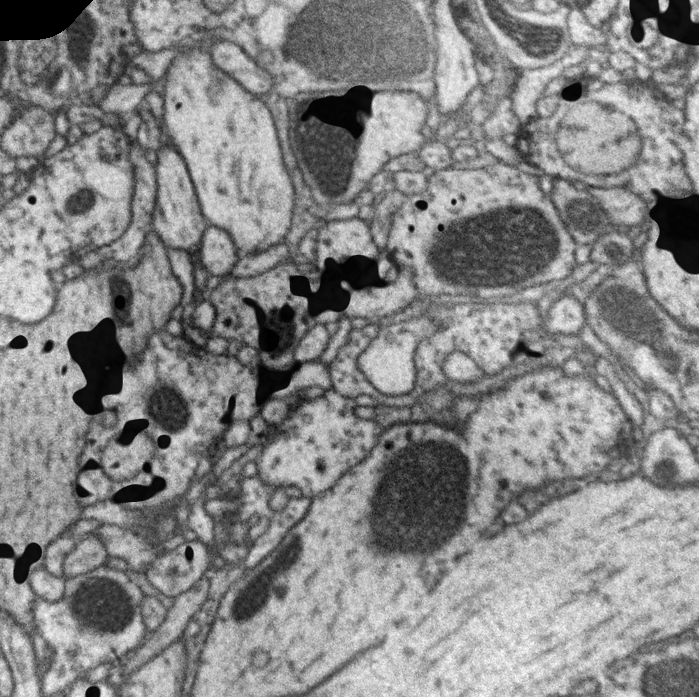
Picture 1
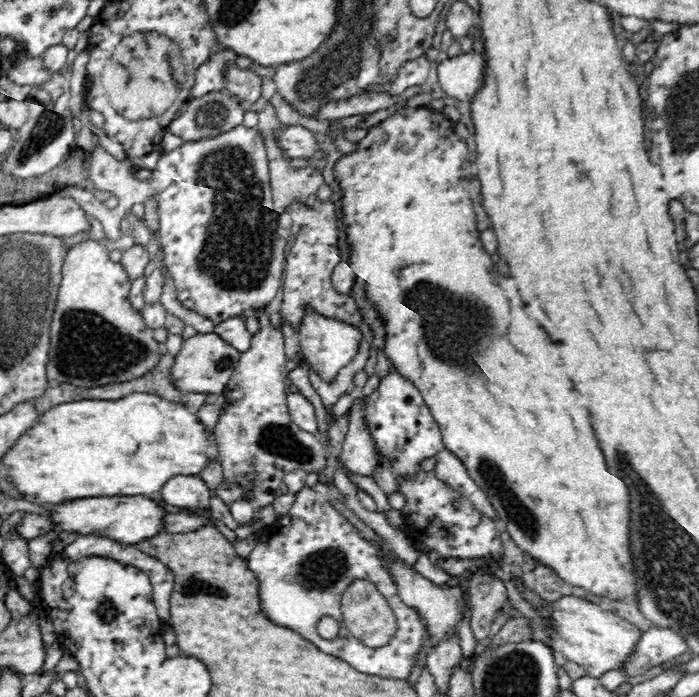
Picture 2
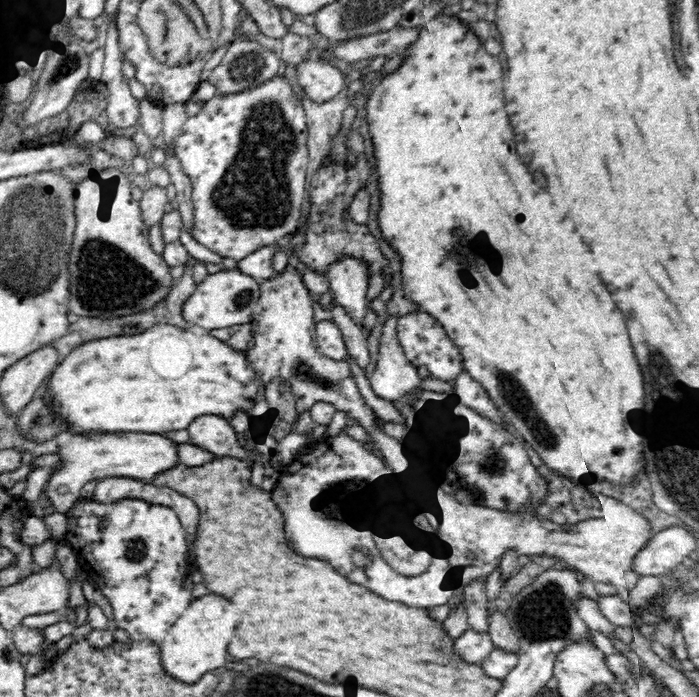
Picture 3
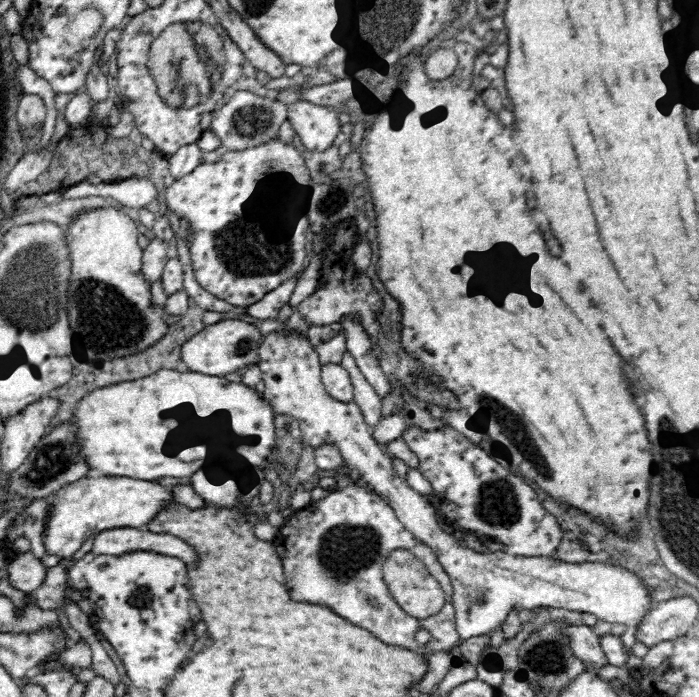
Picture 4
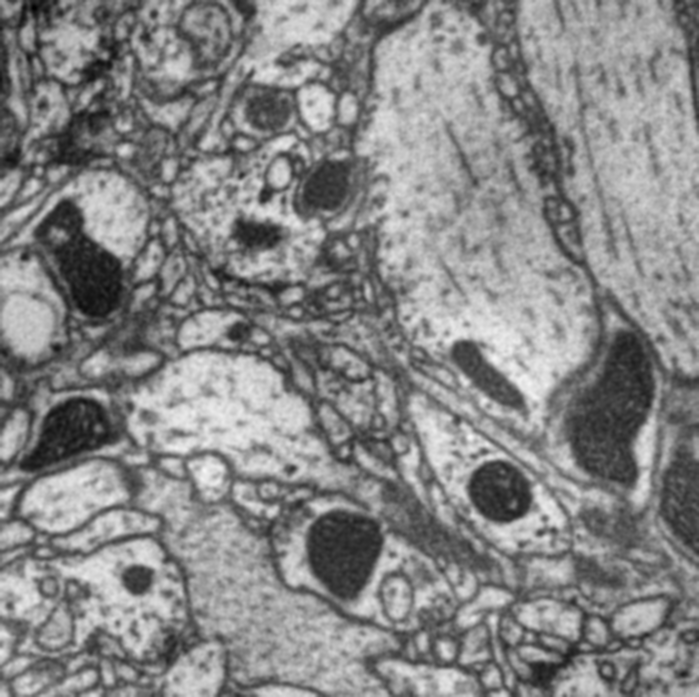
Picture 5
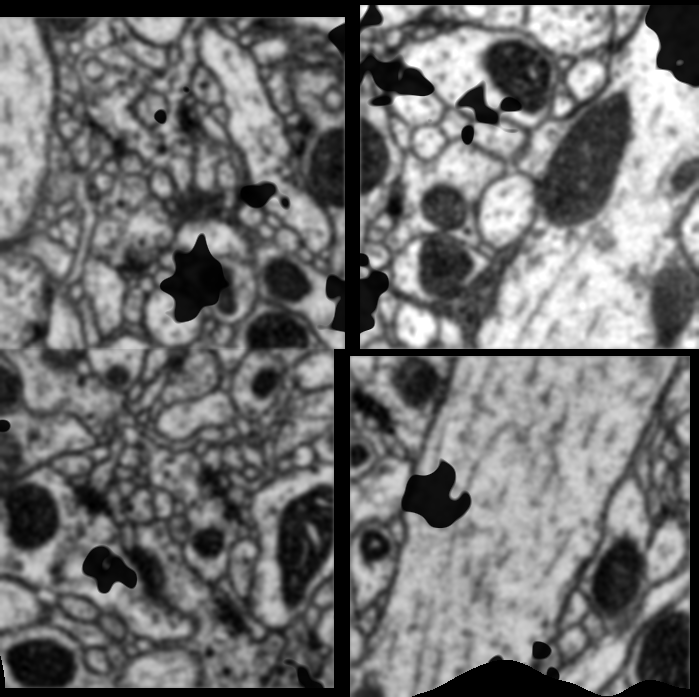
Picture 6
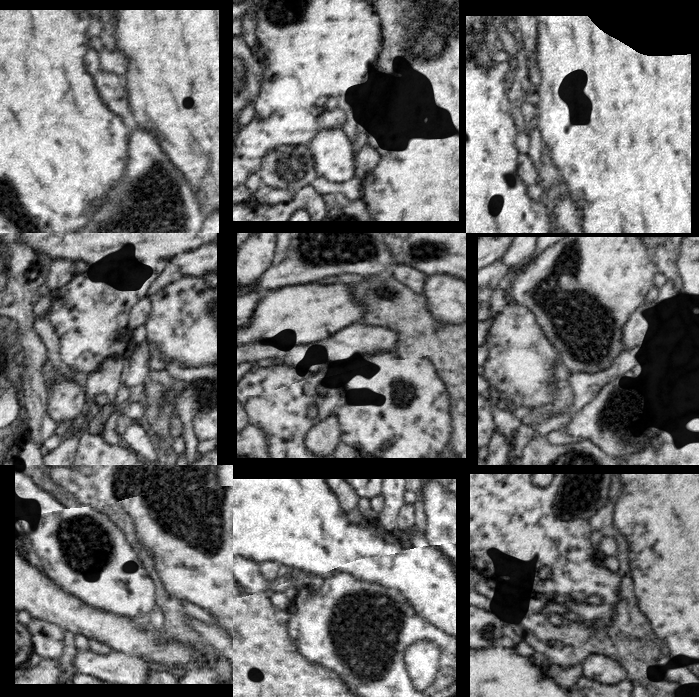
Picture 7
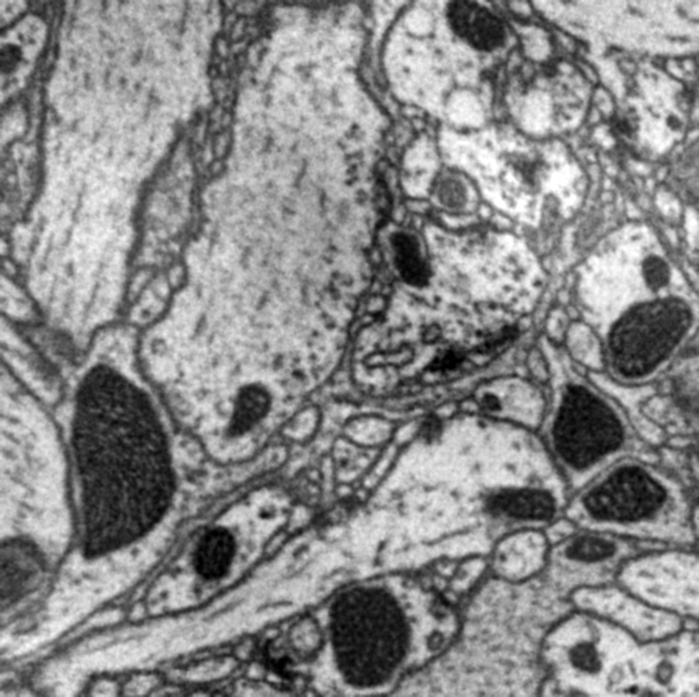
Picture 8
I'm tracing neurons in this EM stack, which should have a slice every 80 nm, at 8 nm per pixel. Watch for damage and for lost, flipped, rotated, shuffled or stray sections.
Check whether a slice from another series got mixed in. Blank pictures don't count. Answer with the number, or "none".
6

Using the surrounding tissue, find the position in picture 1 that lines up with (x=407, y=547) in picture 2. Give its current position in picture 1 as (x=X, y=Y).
(x=204, y=478)

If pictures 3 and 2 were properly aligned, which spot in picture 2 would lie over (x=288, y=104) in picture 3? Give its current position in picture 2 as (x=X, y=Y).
(x=247, y=161)

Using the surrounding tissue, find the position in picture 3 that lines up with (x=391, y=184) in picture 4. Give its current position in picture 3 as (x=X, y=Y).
(x=383, y=141)

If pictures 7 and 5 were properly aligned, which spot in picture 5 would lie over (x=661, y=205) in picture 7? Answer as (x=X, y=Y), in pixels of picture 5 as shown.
(x=638, y=115)

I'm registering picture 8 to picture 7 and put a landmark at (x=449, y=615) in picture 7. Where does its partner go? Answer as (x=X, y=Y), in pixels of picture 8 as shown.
(x=283, y=600)

